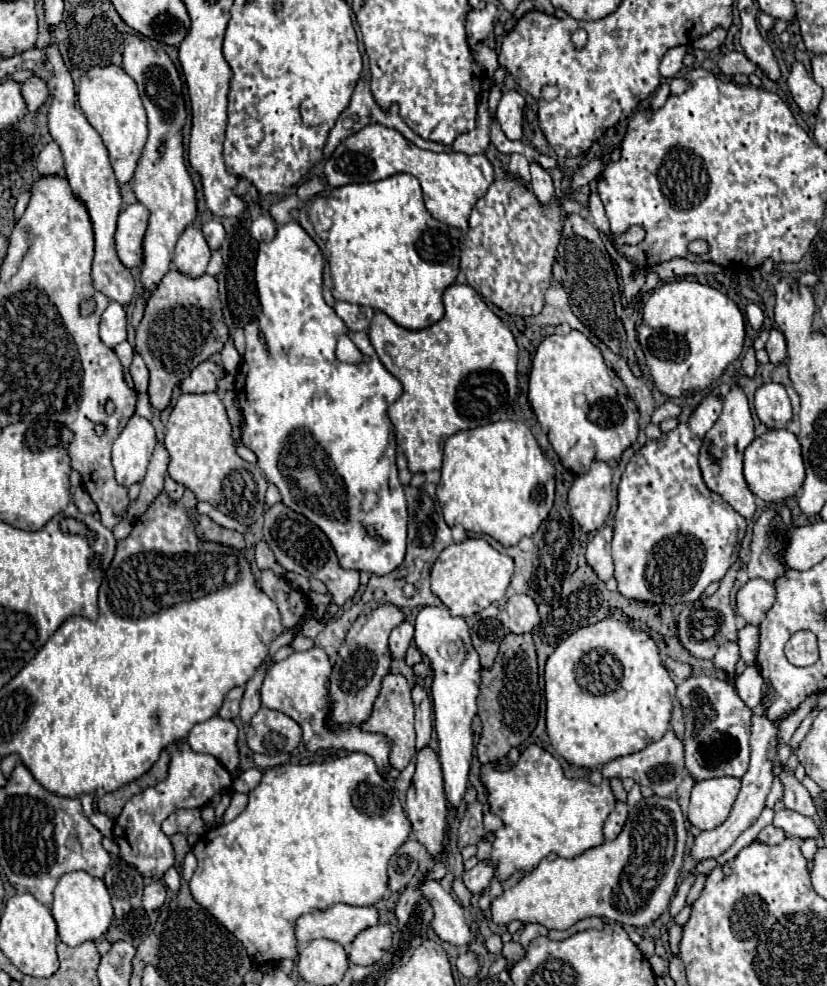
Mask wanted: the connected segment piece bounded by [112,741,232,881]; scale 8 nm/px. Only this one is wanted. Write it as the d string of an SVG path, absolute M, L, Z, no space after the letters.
M176 741L168 745L172 755L168 777L154 787L134 795L122 809L120 817L114 823L114 841L120 849L118 857L126 865L134 867L142 877L150 877L160 881L164 873L174 865L174 851L170 839L162 831L164 819L178 809L198 809L212 801L212 797L228 787L232 787L232 775L228 779L228 771L224 765L208 753L196 753L188 747L186 741Z

